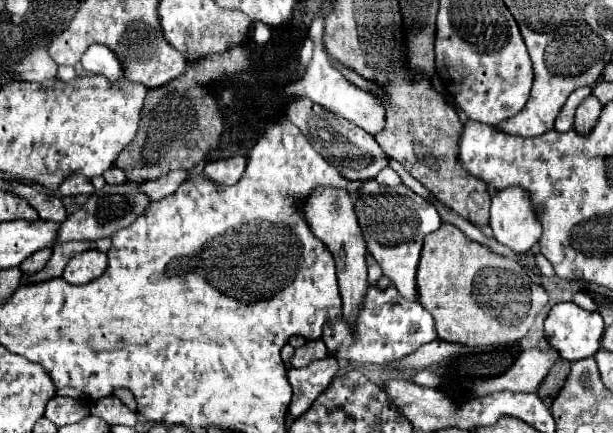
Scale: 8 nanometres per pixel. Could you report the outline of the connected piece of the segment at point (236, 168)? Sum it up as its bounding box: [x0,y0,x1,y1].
[203,156,245,186]

